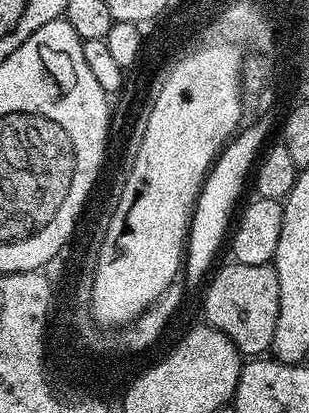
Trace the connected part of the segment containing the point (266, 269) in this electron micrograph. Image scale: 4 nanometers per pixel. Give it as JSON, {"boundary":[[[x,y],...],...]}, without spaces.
{"boundary":[[[229,263],[218,274],[213,274],[214,282],[206,289],[206,317],[211,329],[219,329],[238,348],[238,352],[247,358],[254,359],[271,348],[274,344],[276,319],[280,307],[280,279],[276,275],[273,264],[264,265],[239,265]]]}

